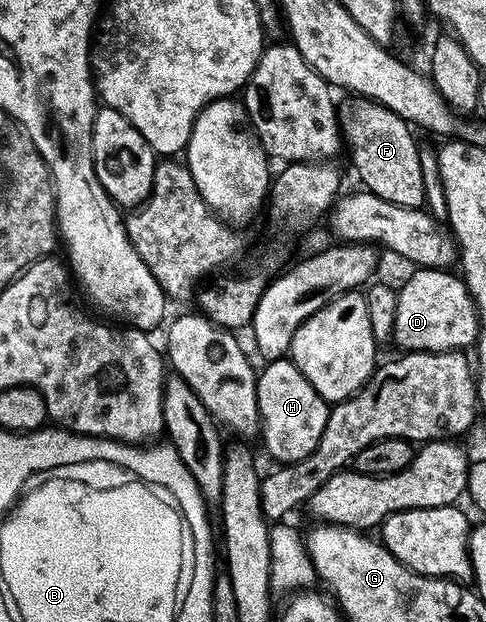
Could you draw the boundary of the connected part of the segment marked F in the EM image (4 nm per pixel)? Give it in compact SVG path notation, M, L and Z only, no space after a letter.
M353 95L348 99L350 101L340 102L339 105L339 128L347 153L349 149L349 157L353 160L353 169L365 184L362 186L368 192L379 195L379 199L387 199L387 203L408 209L422 208L425 196L421 151L409 122L367 97Z

